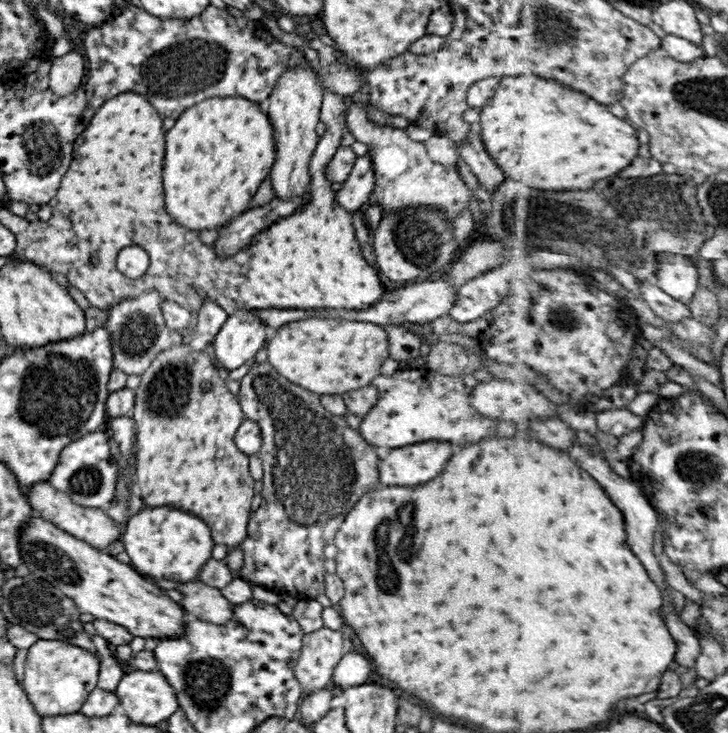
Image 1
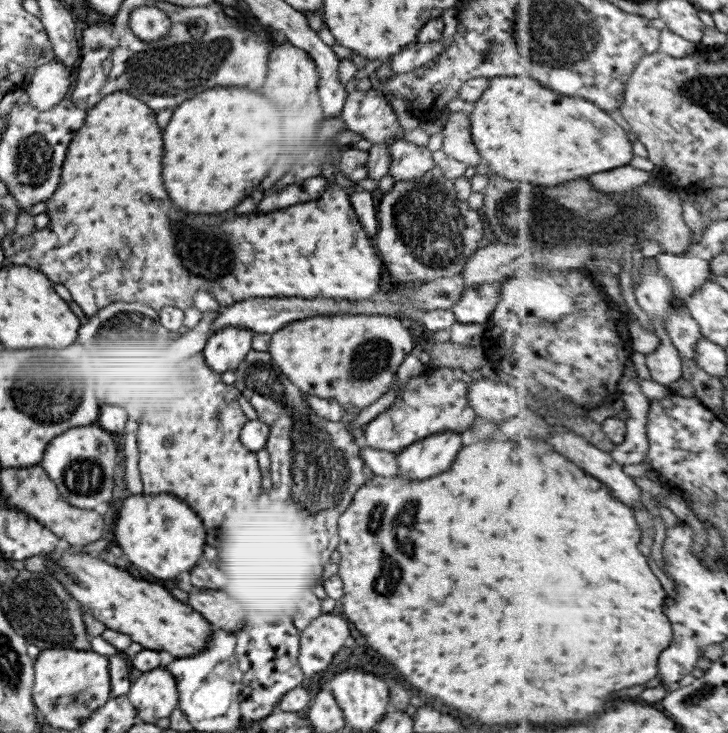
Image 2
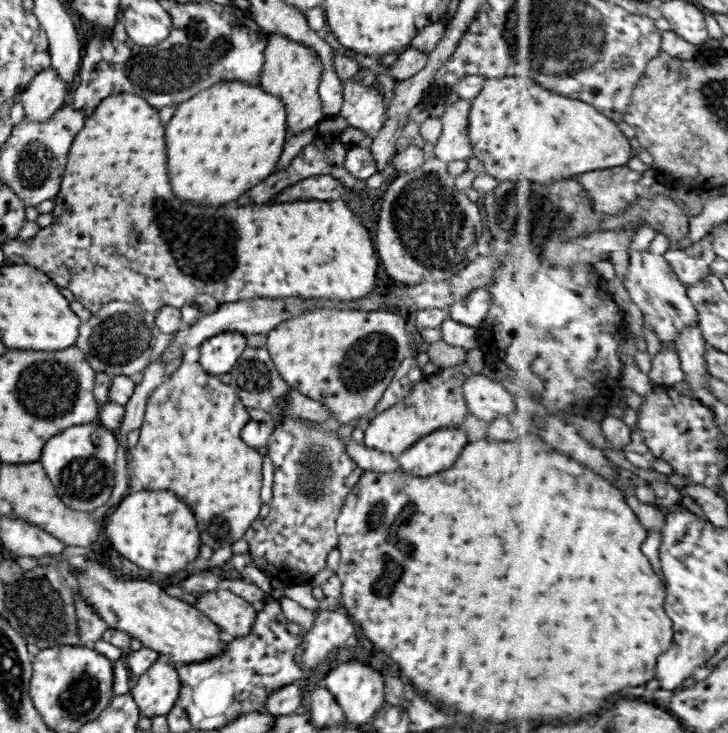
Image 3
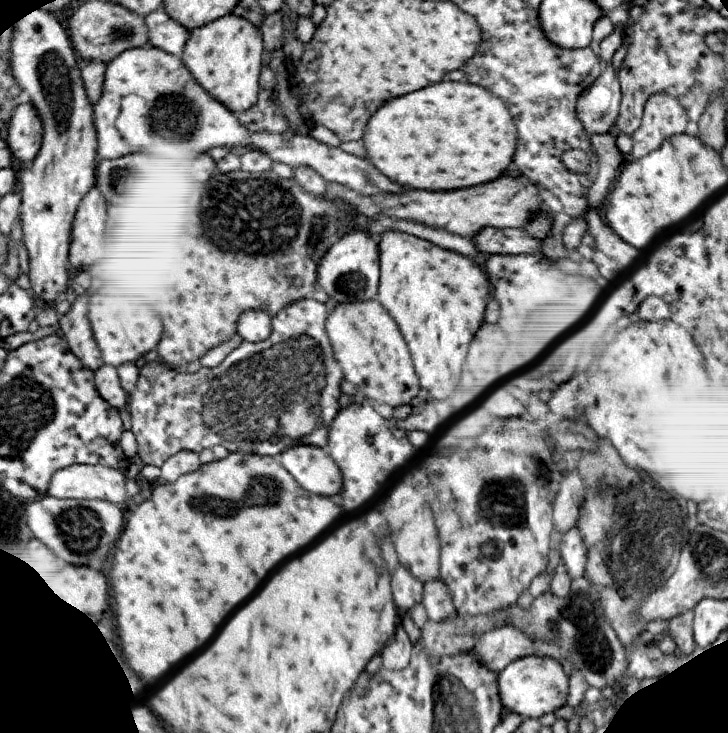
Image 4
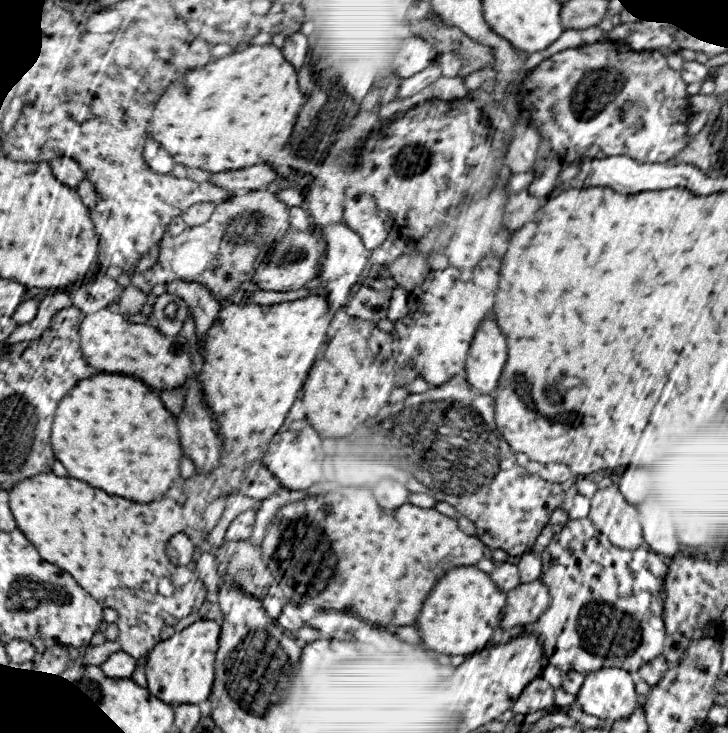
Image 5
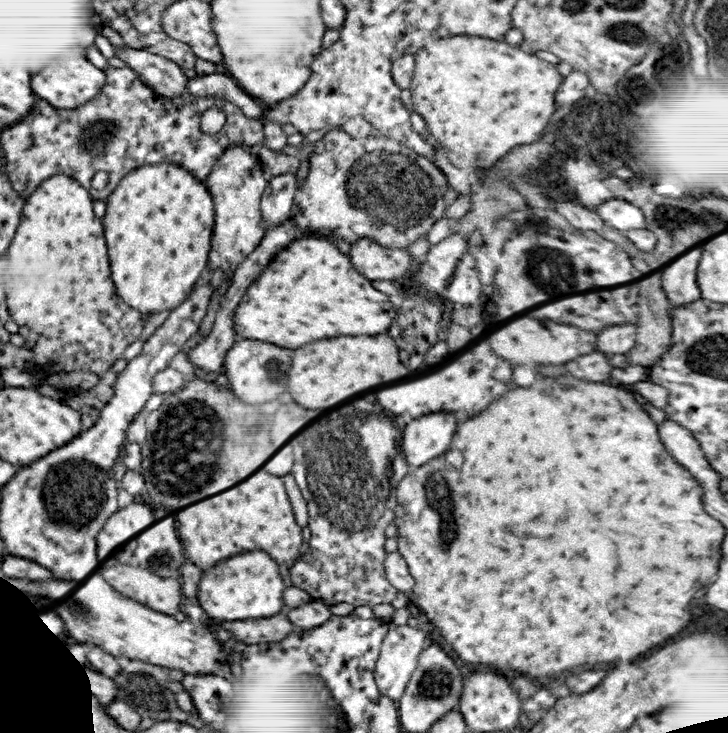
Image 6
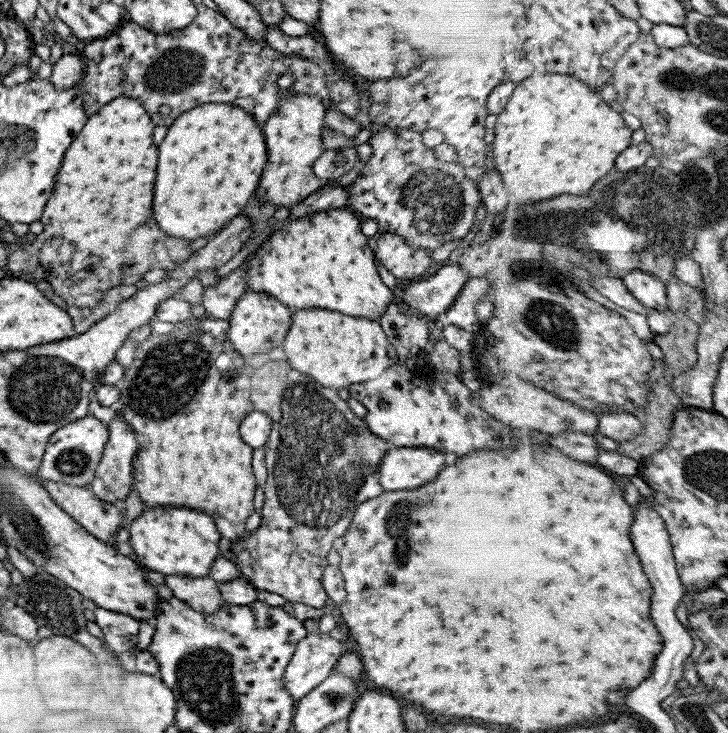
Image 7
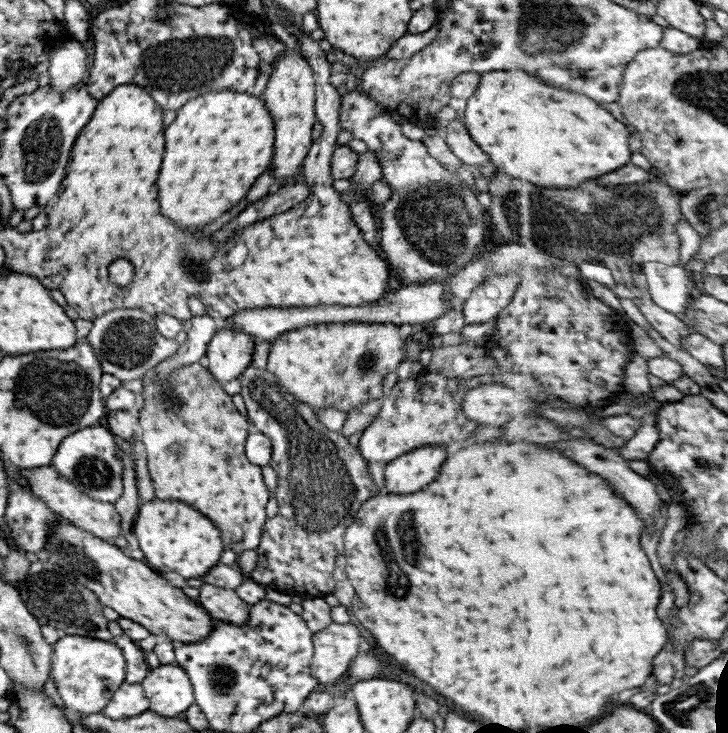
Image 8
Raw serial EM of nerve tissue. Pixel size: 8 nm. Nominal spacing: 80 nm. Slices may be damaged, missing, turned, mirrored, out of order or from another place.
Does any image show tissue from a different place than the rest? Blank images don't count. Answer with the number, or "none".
none

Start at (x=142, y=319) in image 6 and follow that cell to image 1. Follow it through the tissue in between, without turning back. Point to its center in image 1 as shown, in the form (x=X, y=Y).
(x=112, y=198)

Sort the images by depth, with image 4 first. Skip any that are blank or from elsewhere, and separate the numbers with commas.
4, 6, 7, 5, 1, 8, 2, 3

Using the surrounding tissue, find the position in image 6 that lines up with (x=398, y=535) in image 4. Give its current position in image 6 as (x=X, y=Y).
(x=547, y=357)

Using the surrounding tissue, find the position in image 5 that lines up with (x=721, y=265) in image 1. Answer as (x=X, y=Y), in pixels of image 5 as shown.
(x=413, y=7)

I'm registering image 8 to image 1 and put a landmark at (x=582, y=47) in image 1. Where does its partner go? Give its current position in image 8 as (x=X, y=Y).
(x=573, y=40)

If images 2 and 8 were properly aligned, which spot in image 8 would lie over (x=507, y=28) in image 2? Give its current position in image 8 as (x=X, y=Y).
(x=495, y=22)

